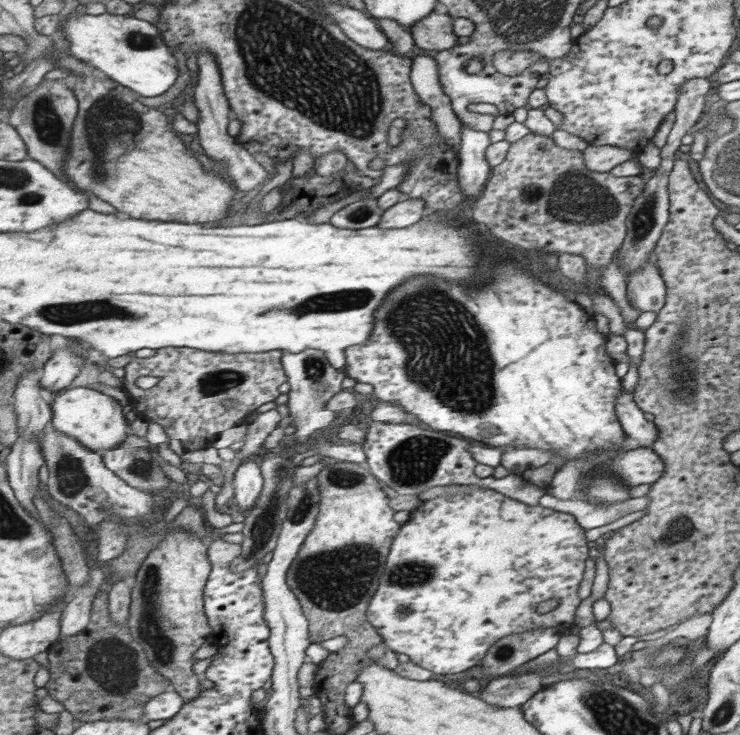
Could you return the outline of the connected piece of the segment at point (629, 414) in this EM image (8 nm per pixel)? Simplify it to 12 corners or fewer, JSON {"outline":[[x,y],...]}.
{"outline":[[629,391],[616,411],[626,436],[652,447],[658,430]]}

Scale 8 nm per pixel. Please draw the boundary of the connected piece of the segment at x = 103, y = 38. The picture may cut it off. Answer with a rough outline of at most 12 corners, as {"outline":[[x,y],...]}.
{"outline":[[72,12],[70,53],[137,94],[178,82],[159,25]]}

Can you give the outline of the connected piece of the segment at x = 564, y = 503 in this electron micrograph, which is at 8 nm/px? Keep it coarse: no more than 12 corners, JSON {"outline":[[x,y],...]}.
{"outline":[[545,494],[539,505],[573,514],[586,530],[644,510],[643,496],[607,505]]}

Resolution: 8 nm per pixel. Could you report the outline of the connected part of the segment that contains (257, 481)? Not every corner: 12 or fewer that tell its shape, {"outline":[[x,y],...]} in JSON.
{"outline":[[246,457],[234,473],[232,503],[250,510],[264,479],[256,460]]}

